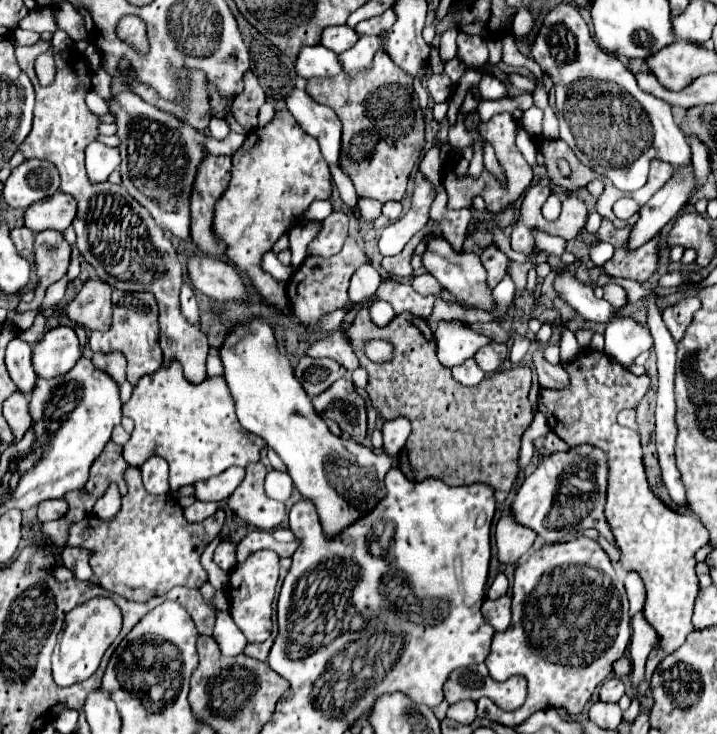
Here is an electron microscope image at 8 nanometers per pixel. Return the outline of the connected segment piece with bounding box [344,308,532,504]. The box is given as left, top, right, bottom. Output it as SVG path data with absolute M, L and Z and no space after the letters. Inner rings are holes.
M362 308L352 326L344 330L350 344L354 344L354 354L360 360L360 366L368 372L368 386L366 392L372 400L374 410L384 420L394 420L398 416L404 416L412 424L410 438L404 446L408 466L412 468L412 474L406 474L408 480L420 482L426 478L440 478L450 486L468 486L468 484L490 484L494 488L494 498L498 504L502 504L518 476L518 456L520 456L520 438L526 432L526 428L532 422L532 406L528 402L528 392L532 386L532 368L520 366L512 370L504 370L498 374L492 374L492 378L482 380L476 388L468 388L464 384L458 384L452 376L452 372L440 364L436 358L436 340L432 336L432 330L426 320L410 316L410 312L398 314L388 326L380 328L376 326L370 316L368 308ZM368 338L382 338L390 340L394 344L394 358L386 364L372 364L364 352L362 344Z

